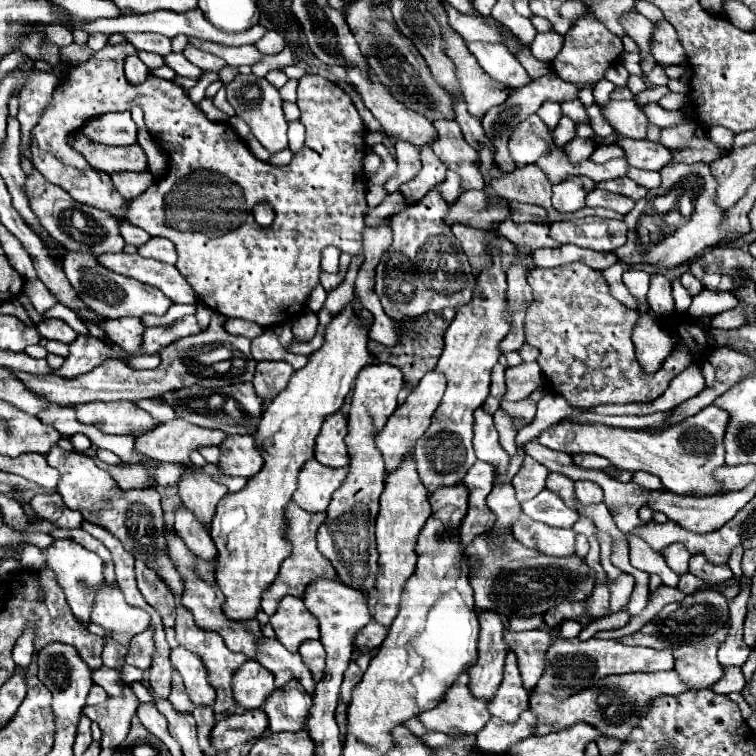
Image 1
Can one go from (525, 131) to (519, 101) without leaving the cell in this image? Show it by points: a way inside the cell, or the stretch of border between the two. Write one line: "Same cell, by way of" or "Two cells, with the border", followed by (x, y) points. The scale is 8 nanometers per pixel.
Two cells, with the border (516, 166), (508, 150), (509, 137), (512, 135), (513, 129), (521, 121), (524, 121), (528, 116), (532, 116), (532, 114), (536, 114)

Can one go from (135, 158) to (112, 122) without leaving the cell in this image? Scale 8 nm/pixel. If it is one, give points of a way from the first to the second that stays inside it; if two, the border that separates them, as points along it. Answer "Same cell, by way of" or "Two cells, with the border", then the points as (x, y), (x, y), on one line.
Two cells, with the border (82, 129), (82, 132), (89, 139), (92, 139), (94, 142), (101, 142), (105, 145), (132, 146), (132, 144), (137, 143)

